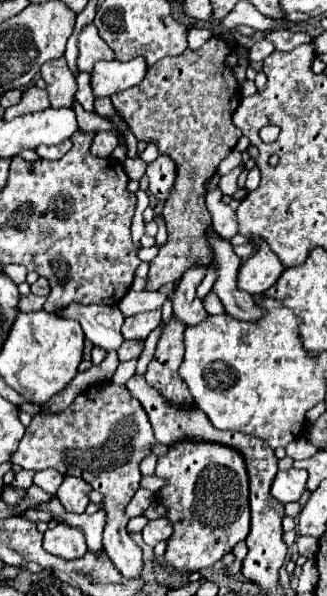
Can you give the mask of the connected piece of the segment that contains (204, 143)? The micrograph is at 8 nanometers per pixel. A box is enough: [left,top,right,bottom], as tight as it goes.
[111,37,241,291]

